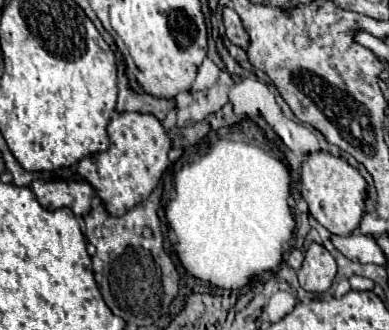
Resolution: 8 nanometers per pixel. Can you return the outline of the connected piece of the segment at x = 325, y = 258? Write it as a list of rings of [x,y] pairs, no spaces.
[[[312,243],[304,255],[304,263],[298,271],[298,281],[306,291],[322,293],[326,291],[336,275],[334,257],[318,243]]]

